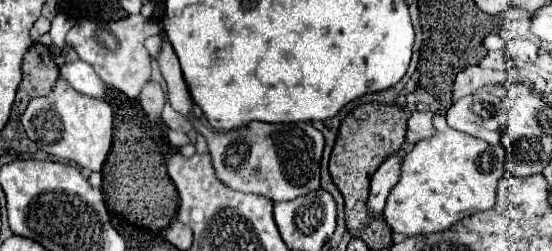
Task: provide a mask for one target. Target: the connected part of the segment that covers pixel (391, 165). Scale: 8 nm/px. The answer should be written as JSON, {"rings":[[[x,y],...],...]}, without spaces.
{"rings":[[[406,151],[394,153],[374,173],[372,187],[370,187],[370,199],[368,199],[368,209],[370,209],[372,215],[382,213],[386,197],[392,191],[392,185],[396,185],[398,179],[400,179],[400,167],[402,167],[402,157],[404,155],[406,155]]]}

